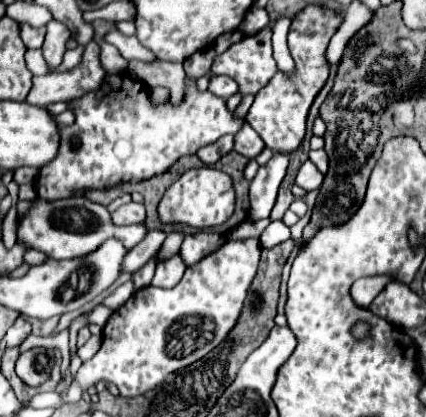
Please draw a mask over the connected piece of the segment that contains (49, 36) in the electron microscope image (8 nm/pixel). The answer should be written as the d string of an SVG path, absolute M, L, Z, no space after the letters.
M50 20L46 24L46 40L44 40L42 52L50 68L56 68L62 62L68 38L70 38L70 30L60 20Z

